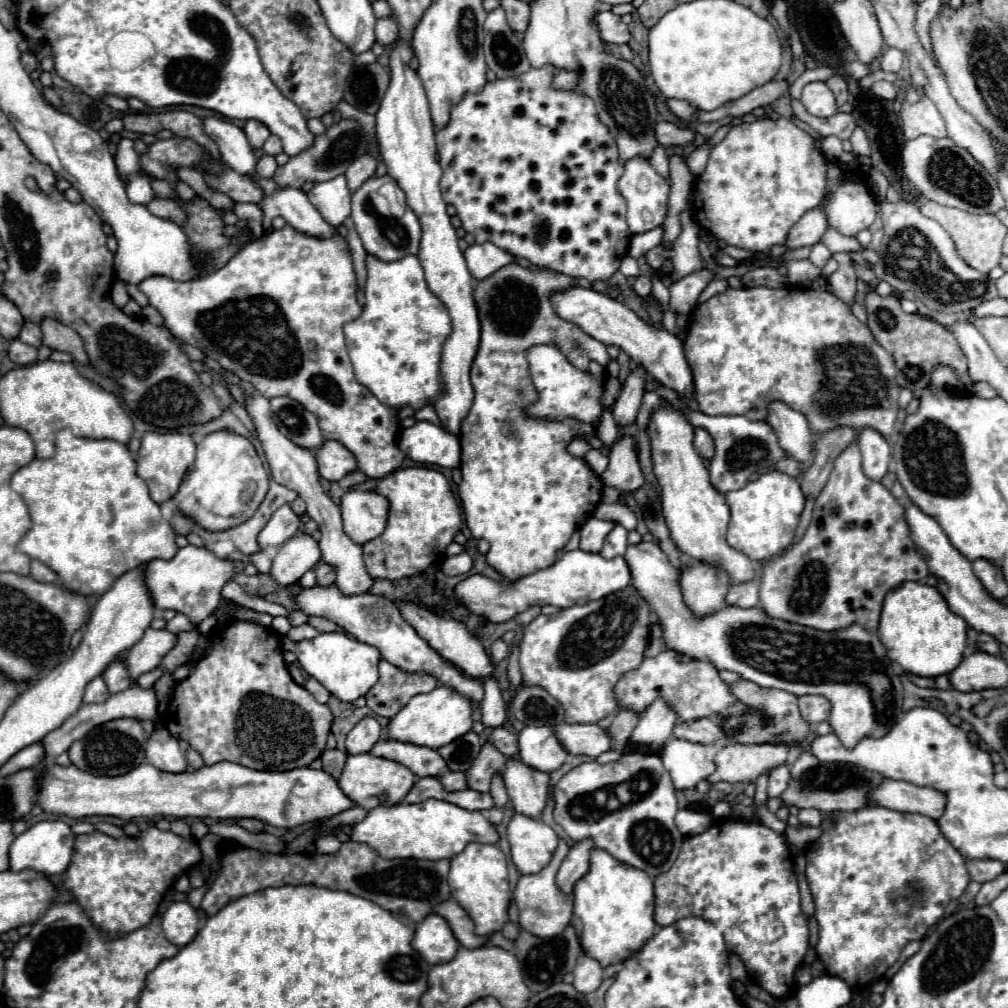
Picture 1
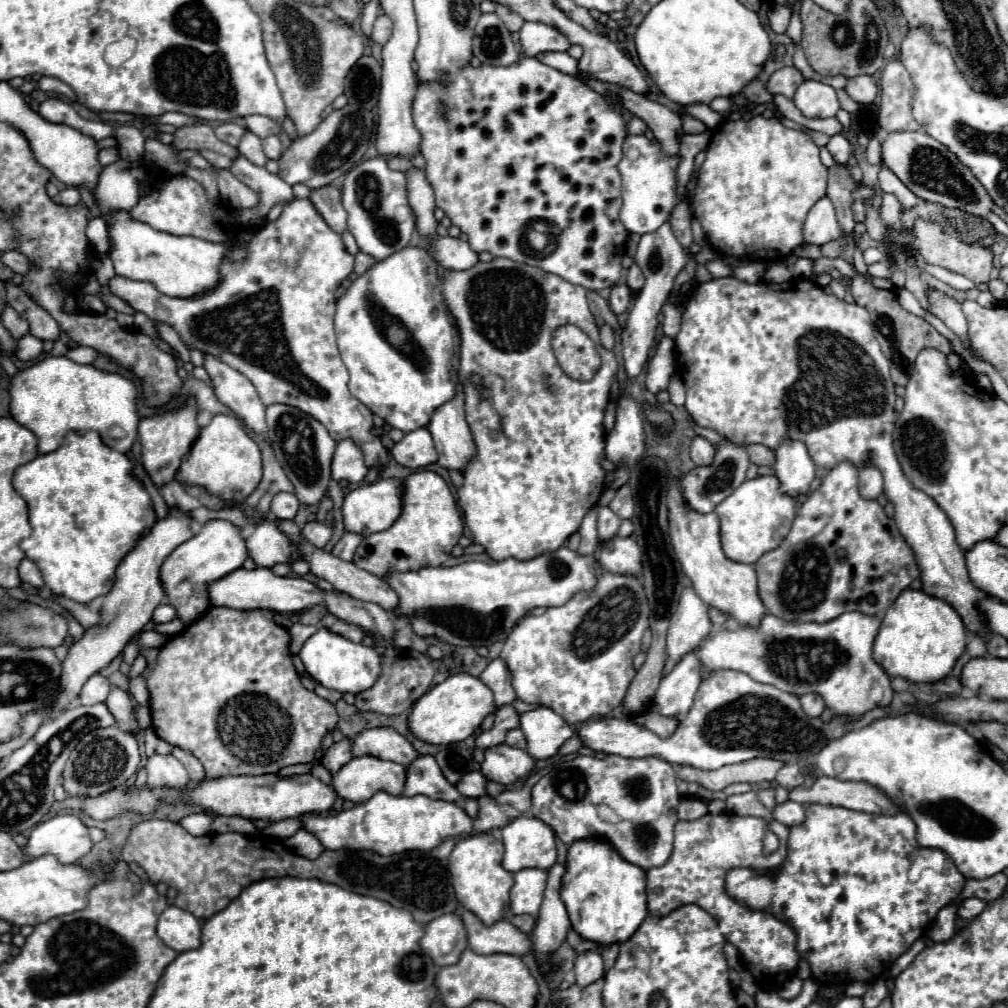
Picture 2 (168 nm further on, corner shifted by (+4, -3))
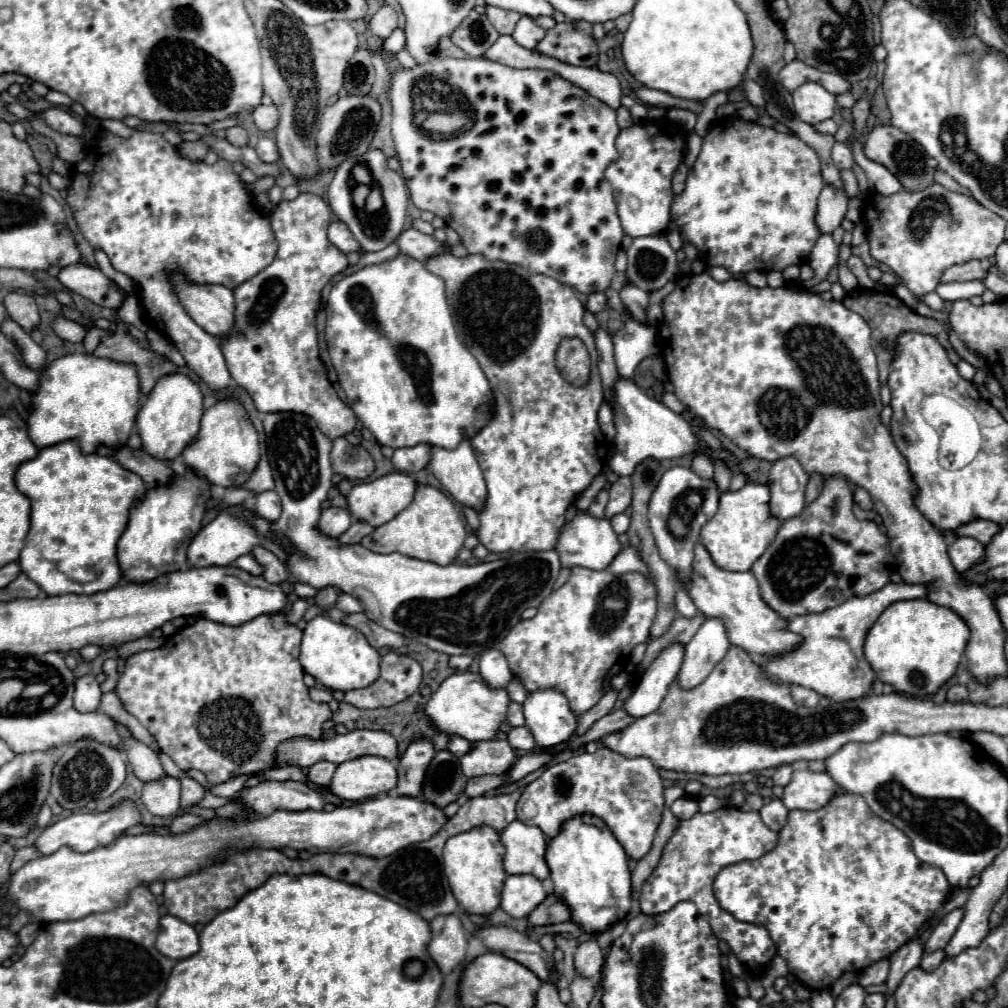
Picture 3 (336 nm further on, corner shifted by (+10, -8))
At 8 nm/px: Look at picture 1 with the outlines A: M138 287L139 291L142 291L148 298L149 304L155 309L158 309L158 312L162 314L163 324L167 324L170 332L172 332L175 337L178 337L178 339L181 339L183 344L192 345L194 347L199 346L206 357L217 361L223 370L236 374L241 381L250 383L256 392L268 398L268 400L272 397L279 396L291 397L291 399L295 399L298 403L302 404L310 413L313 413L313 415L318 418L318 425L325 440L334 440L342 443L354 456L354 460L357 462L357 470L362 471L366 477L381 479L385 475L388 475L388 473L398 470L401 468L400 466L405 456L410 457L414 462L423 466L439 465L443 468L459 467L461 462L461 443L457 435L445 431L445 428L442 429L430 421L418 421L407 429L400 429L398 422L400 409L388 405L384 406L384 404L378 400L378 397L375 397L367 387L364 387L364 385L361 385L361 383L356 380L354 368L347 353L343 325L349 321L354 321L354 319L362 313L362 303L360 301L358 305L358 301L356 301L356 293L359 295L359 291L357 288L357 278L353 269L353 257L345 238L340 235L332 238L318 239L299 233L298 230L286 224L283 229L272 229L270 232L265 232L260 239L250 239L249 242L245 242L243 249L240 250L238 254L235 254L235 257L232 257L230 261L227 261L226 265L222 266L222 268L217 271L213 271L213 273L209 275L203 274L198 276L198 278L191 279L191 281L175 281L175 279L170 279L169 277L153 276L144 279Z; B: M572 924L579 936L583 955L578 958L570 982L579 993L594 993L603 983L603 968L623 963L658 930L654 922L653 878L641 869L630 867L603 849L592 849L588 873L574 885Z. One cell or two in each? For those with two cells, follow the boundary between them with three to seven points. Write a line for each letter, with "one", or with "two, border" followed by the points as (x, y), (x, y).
A: two, border (400, 429), (396, 435), (396, 442), (398, 448), (405, 455)
B: two, border (583, 954), (587, 953), (592, 956), (603, 967)

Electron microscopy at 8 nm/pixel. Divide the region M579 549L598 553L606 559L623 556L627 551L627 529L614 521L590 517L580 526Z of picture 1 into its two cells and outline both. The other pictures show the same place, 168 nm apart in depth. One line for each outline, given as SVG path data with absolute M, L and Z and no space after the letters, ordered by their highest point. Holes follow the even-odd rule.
M590 517L580 526L580 546L581 551L588 553L598 553L604 545L606 536L614 529L616 522L609 520L600 520L595 517Z
M616 524L614 529L608 533L600 555L606 559L623 556L627 551L627 529L623 529L622 525Z

